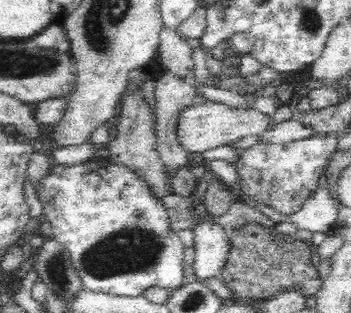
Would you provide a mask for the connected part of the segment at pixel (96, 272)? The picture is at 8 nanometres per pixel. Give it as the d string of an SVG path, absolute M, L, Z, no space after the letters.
M100 151L88 161L76 165L52 163L49 173L36 185L35 190L40 203L42 203L42 215L52 225L52 237L70 252L71 262L80 276L83 287L87 290L122 297L136 297L142 295L142 291L148 289L148 287L160 286L171 291L180 287L189 279L183 273L182 260L185 246L176 235L176 231L171 228L171 218L168 217L167 209L163 206L163 200L155 196L151 186L147 185L147 181L144 181L142 175L136 173L135 170L128 169L128 166L114 161L105 152Z

